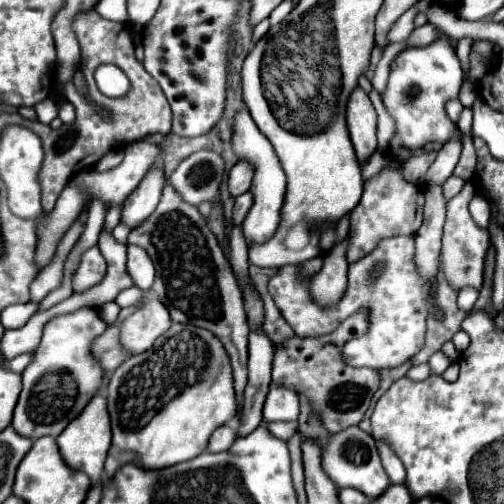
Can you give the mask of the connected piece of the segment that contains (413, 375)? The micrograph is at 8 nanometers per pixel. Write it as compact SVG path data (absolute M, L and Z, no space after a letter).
M419 364L419 366L411 366L411 370L407 372L407 378L411 380L425 380L431 376L431 370L429 370L429 364Z

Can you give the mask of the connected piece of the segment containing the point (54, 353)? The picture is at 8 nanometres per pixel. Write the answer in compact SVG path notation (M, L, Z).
M95 308L57 316L45 324L43 340L35 350L35 358L23 372L23 392L11 420L17 434L29 440L37 440L41 436L55 438L73 418L79 416L85 404L99 390L103 378L103 370L89 352L89 346L105 332L105 328L107 324L97 316Z

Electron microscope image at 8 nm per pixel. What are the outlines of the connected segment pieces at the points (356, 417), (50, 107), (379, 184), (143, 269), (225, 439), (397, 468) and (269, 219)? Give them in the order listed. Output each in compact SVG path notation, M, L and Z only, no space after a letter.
M355 314L347 318L335 332L321 338L291 338L285 344L279 344L273 358L273 384L287 386L295 392L305 394L315 412L321 416L323 426L337 434L349 426L357 426L371 402L371 396L379 388L379 374L375 370L353 368L343 362L341 346L365 332L365 314Z
M45 98L43 102L35 104L33 108L35 108L37 120L39 120L41 124L49 124L53 118L57 118L57 104L55 104L51 98Z
M383 170L363 186L363 198L357 208L351 210L351 240L349 240L349 262L367 256L383 238L413 236L423 222L423 194L419 186L403 180L397 170Z
M127 246L127 272L139 290L151 288L155 278L153 262L149 262L149 256L139 246Z
M219 426L211 438L209 438L209 452L221 452L221 450L229 450L229 446L235 442L235 432L231 426Z
M377 440L377 452L381 456L383 468L385 468L387 476L391 478L391 482L393 484L403 484L405 482L405 468L403 468L401 460L397 458L397 454L393 452L393 448L385 440Z
M241 110L235 118L235 128L233 128L233 150L237 150L239 160L253 162L255 166L255 178L251 184L251 194L253 194L253 206L249 208L241 228L243 228L243 238L247 246L253 244L263 244L273 234L277 232L277 226L281 222L281 206L285 200L285 190L287 190L287 180L285 172L281 170L281 164L277 162L277 156L273 154L273 146L269 146L269 140L253 126L253 118L249 118L247 110Z

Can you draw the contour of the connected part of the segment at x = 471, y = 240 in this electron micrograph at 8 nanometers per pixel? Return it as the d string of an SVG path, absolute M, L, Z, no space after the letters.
M471 182L465 184L465 190L457 194L457 198L447 202L447 222L445 222L445 232L443 232L443 250L441 250L441 264L445 270L445 276L449 284L455 290L461 290L463 286L473 286L481 288L483 284L483 266L485 266L485 256L491 246L489 232L485 228L479 228L473 218L469 216L468 204L475 196L475 188Z

